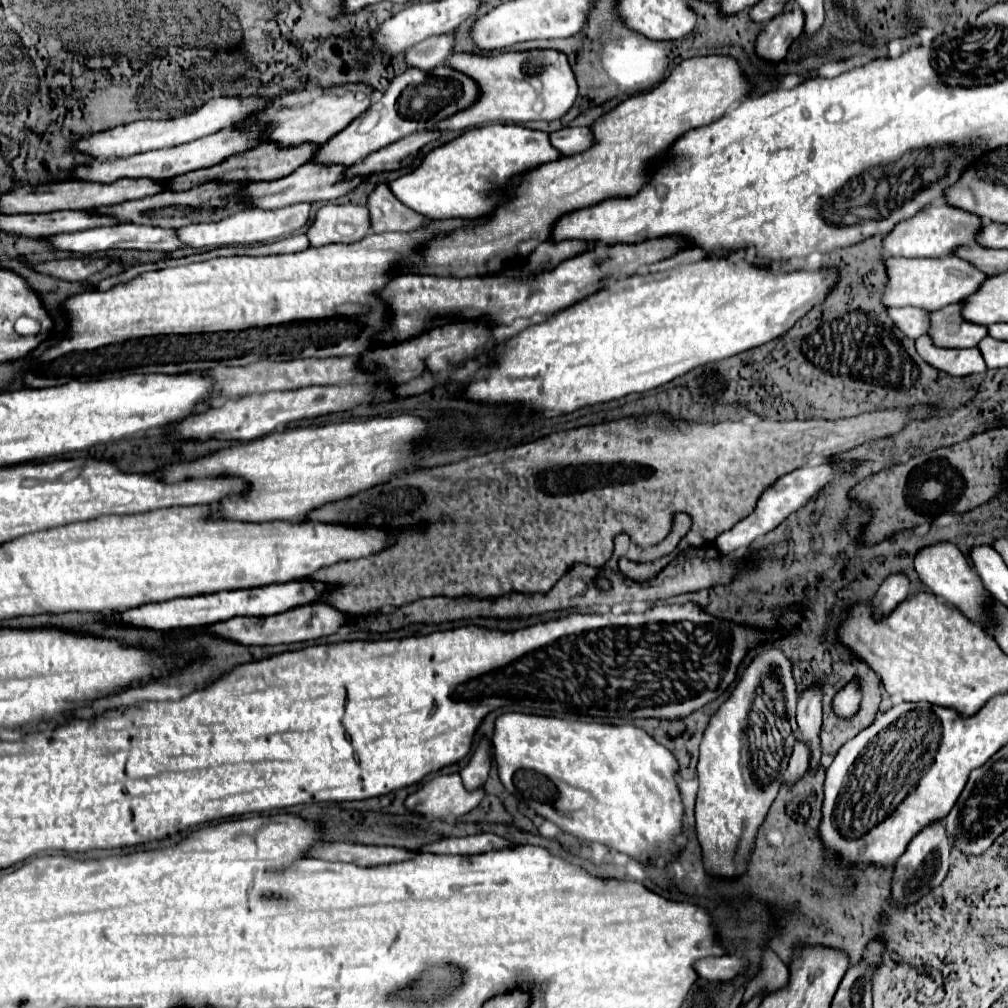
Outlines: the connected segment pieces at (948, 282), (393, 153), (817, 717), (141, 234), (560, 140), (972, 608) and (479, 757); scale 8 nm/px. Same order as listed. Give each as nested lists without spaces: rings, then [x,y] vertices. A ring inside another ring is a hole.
[[[885,256],[883,260],[887,274],[887,288],[881,294],[881,304],[891,306],[915,306],[923,310],[941,310],[943,306],[965,300],[987,274],[973,268],[973,264],[957,258],[957,256],[941,256],[941,258],[893,258]]]
[[[423,130],[417,134],[409,134],[409,136],[401,138],[399,142],[393,142],[393,144],[369,154],[361,162],[347,166],[343,176],[345,176],[345,180],[351,180],[355,176],[369,176],[369,174],[385,172],[385,170],[397,170],[397,168],[411,166],[417,152],[421,152],[421,148],[425,144],[437,140],[439,136],[441,136],[441,132],[437,132],[437,130]]]
[[[811,684],[803,690],[799,704],[797,704],[797,724],[801,730],[801,738],[813,746],[813,758],[811,768],[819,766],[821,750],[819,750],[819,728],[821,728],[821,688],[817,684]]]
[[[115,224],[115,226],[97,226],[97,228],[87,228],[79,232],[63,232],[55,236],[47,236],[47,242],[55,250],[67,250],[67,252],[77,252],[77,254],[93,254],[101,250],[111,250],[111,248],[121,248],[121,250],[155,250],[155,252],[173,252],[183,248],[177,238],[173,238],[175,230],[165,230],[165,228],[153,228],[153,226],[137,226],[137,224]]]
[[[561,128],[549,134],[549,142],[561,156],[571,156],[587,150],[593,144],[593,138],[589,128]]]
[[[937,542],[931,546],[921,548],[915,554],[915,570],[921,578],[921,582],[939,598],[943,598],[949,606],[961,610],[969,620],[979,620],[979,624],[983,628],[985,626],[985,616],[987,616],[987,608],[989,608],[989,600],[991,594],[985,592],[985,586],[979,578],[979,574],[967,564],[965,556],[961,554],[961,550],[953,544],[953,542]]]
[[[481,738],[477,748],[475,748],[475,754],[471,756],[469,764],[461,770],[461,778],[465,782],[465,786],[469,786],[471,790],[475,786],[483,786],[487,776],[489,776],[489,770],[491,770],[491,740],[489,738]]]

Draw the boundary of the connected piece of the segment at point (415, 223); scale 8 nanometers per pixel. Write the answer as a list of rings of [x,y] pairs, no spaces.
[[[387,184],[375,186],[375,190],[367,196],[367,208],[371,216],[371,232],[413,232],[421,228],[425,216],[409,210],[401,204]]]

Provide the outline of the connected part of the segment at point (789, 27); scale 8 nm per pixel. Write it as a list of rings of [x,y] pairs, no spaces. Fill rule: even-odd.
[[[799,6],[793,12],[783,12],[773,18],[757,36],[755,52],[767,62],[781,62],[787,56],[789,46],[803,30],[803,14]]]

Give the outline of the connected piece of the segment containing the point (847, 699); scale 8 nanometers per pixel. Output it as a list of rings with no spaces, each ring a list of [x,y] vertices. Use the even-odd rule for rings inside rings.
[[[849,682],[849,686],[845,686],[841,692],[837,692],[835,700],[833,700],[833,708],[839,716],[849,718],[857,712],[861,702],[861,690],[857,686],[857,682]]]

